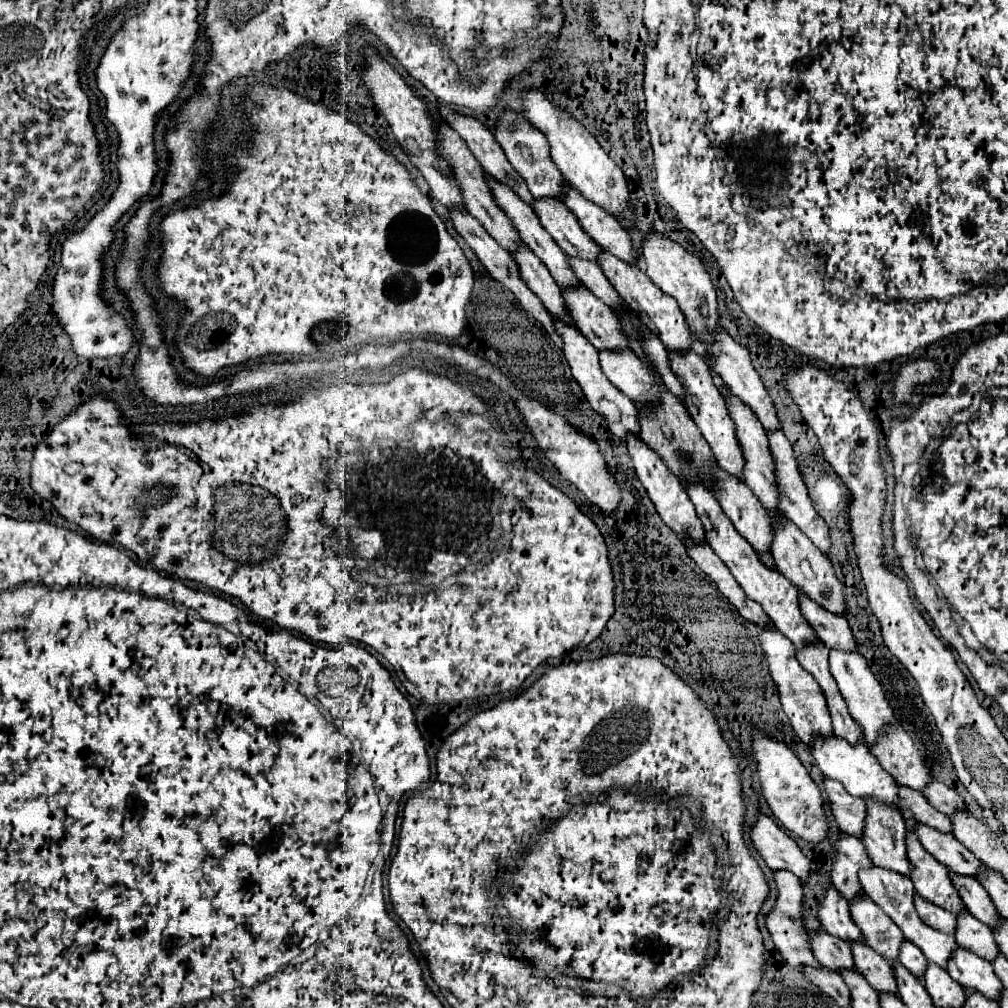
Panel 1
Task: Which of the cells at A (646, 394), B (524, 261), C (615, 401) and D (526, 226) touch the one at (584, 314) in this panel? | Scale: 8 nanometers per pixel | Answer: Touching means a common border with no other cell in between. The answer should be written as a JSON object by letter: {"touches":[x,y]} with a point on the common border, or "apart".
{"A":{"touches":[612,348]},"B":{"touches":[562,304]},"C":{"touches":[584,335]},"D":{"touches":[568,284]}}

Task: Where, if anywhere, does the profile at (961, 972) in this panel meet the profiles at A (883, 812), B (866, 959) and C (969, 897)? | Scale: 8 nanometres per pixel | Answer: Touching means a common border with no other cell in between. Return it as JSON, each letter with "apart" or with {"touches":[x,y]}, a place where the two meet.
{"A":"apart","B":"apart","C":"apart"}

